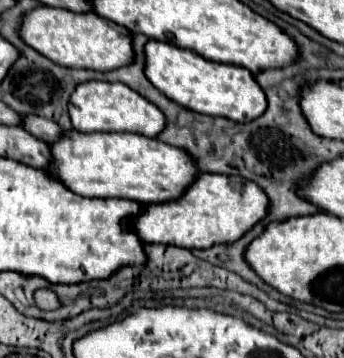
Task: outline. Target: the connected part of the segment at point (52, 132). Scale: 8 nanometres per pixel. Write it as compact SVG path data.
M26 114L26 122L22 122L22 128L30 134L36 134L38 138L42 138L48 144L58 140L58 136L62 134L58 124L54 124L52 120L46 120L42 116L36 116L36 114Z

